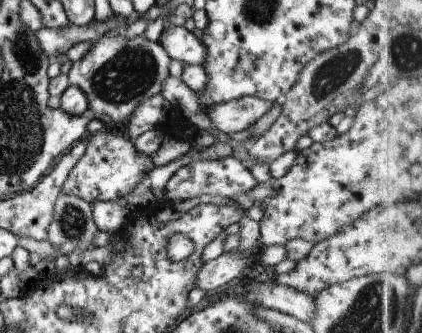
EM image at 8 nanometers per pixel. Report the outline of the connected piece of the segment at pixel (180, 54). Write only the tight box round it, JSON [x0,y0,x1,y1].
[158,24,207,66]

